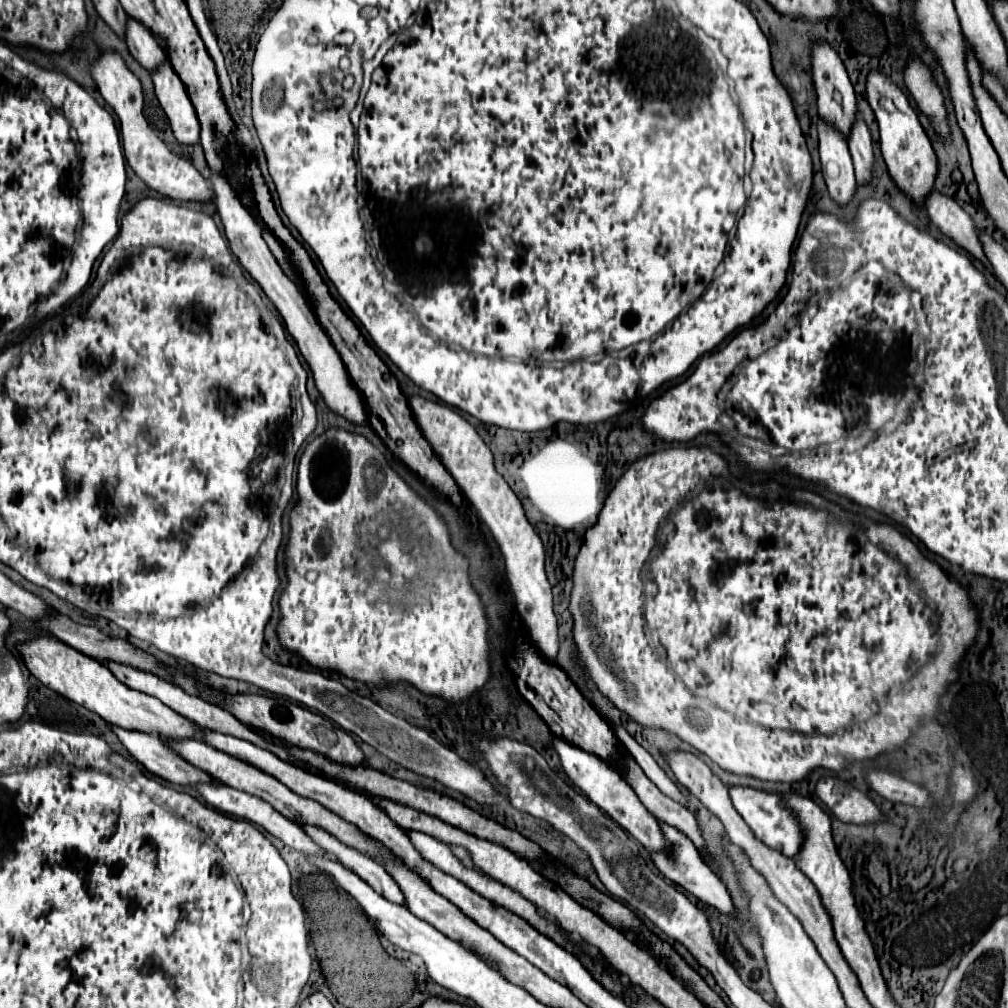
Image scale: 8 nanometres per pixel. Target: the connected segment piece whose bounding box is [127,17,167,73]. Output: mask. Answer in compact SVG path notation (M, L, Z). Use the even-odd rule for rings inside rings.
M127 19L127 47L129 53L137 59L137 63L147 69L149 73L155 71L155 67L161 67L167 59L159 43L151 37L151 33L141 27L141 23L135 23L135 19Z

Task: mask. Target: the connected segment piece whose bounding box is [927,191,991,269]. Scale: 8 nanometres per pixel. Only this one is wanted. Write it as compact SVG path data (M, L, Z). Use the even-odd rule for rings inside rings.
M933 191L927 199L927 213L929 213L931 223L945 237L955 241L961 249L969 251L987 269L991 269L991 263L987 261L985 251L983 251L983 243L979 239L979 231L973 225L973 219L957 205L955 199Z

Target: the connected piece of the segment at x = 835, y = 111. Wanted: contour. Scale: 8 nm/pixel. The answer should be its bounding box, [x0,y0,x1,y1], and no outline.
[811,41,857,139]

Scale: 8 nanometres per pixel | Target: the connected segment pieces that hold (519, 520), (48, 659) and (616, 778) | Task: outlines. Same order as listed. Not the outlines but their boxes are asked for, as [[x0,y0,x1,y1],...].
[[407,395,559,661],[19,639,199,741],[553,737,669,851]]

